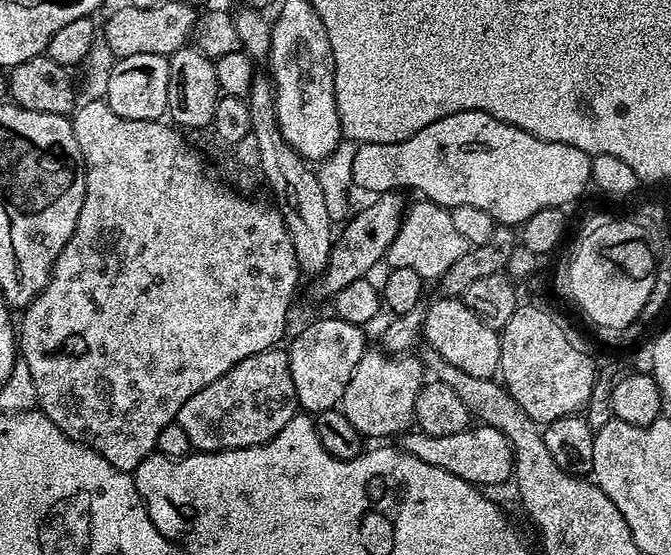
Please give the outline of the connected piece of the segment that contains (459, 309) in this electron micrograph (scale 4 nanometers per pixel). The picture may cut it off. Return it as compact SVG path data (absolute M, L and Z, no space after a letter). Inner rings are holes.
M439 299L432 305L429 303L424 314L422 336L427 347L438 350L450 366L458 366L458 370L466 370L466 374L474 374L474 378L493 379L500 371L500 332L486 326L474 310L465 306L463 299Z

